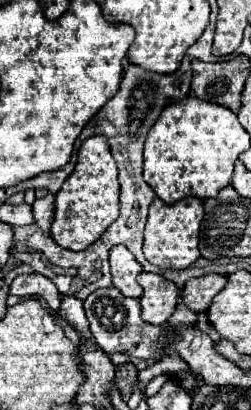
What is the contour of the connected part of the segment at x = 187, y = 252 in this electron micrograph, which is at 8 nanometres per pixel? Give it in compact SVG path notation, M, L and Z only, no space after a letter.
M187 196L175 204L165 204L161 198L155 198L149 206L149 218L145 226L145 258L159 266L171 270L183 270L199 258L199 226L203 220L203 200L197 196Z

